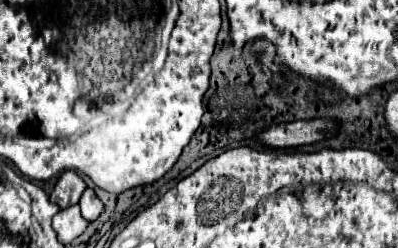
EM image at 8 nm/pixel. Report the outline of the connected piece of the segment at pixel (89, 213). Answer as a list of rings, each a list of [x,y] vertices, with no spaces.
[[[85,189],[83,191],[81,201],[79,201],[79,207],[81,207],[81,215],[87,221],[95,221],[101,215],[101,211],[103,211],[103,203],[99,201],[99,197],[95,195],[93,189]]]

